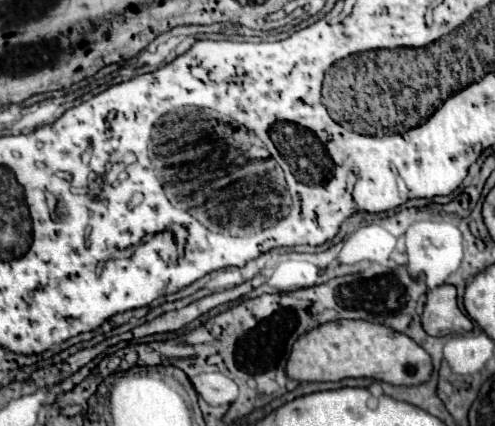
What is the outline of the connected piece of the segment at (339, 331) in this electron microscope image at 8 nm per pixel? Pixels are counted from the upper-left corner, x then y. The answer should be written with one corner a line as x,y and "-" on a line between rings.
340,319
308,331
294,343
286,373
294,381
342,381
346,377
372,377
392,385
420,385
432,375
430,355
408,335
380,323

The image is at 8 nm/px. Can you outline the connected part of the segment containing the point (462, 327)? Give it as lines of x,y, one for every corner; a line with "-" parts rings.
440,285
430,289
426,297
428,299
422,313
422,325
428,335
442,337
460,331
472,331
470,317
464,315
458,307
454,285

